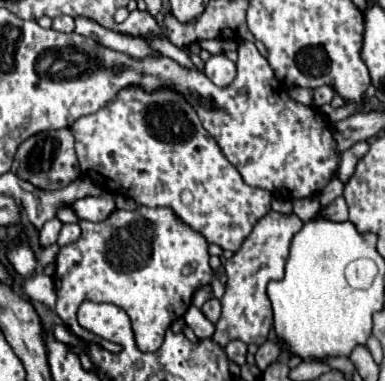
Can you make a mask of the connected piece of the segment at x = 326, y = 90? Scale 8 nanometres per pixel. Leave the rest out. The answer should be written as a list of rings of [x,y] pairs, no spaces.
[[[321,86],[321,88],[315,88],[313,90],[313,98],[315,98],[315,106],[323,106],[323,104],[329,104],[333,100],[333,96],[337,94],[337,90],[333,86]]]

